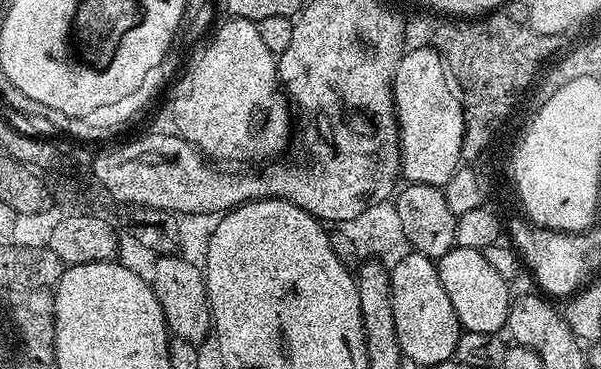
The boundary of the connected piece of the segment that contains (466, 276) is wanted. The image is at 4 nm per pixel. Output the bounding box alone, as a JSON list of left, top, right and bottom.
[438,245,510,334]

